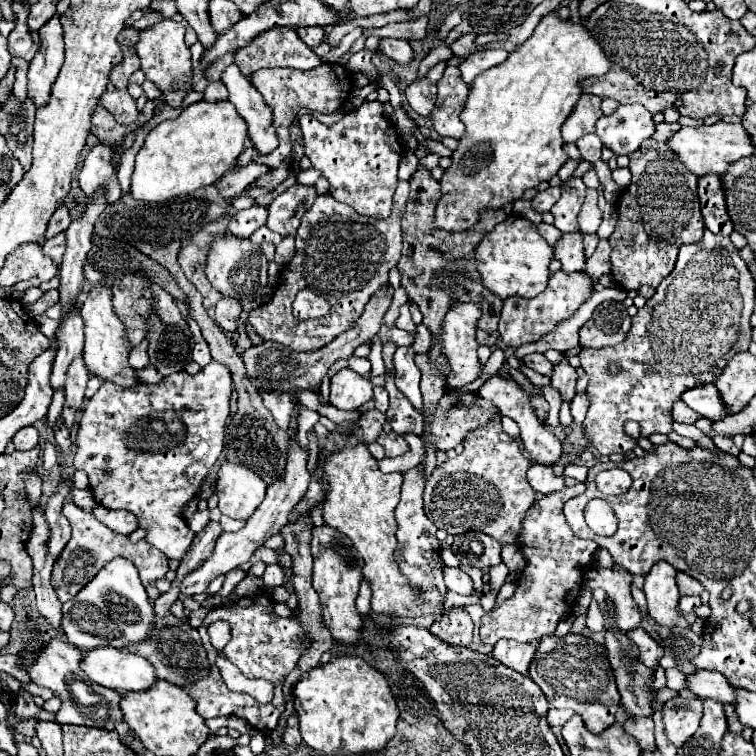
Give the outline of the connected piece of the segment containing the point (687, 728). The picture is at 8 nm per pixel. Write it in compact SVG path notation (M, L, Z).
M681 696L663 704L663 724L669 740L681 748L695 734L701 720L701 700L685 700Z

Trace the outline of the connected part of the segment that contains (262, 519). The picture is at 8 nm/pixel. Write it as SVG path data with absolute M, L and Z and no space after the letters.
M289 434L289 438L293 438L293 446L289 446L289 462L285 462L285 474L281 474L281 478L277 478L277 482L273 482L273 486L267 486L267 496L265 502L257 508L257 512L249 518L249 522L239 530L239 532L223 532L217 538L215 550L213 554L191 574L187 574L179 586L181 594L185 596L193 596L199 592L205 592L209 582L221 574L227 574L229 570L237 568L239 564L247 562L253 552L265 544L267 538L275 536L281 532L281 528L287 524L287 516L293 510L293 506L305 496L307 486L309 486L309 472L307 472L307 458L309 458L309 448L307 446L299 446L299 442L295 440L295 434Z

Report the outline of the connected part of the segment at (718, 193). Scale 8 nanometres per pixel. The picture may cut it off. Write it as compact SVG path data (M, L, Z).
M707 174L699 178L699 198L705 226L713 234L729 236L733 232L733 222L727 214L725 194L721 190L721 178L717 174Z

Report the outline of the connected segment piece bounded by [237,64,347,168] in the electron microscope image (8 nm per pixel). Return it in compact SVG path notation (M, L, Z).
M321 64L309 72L301 72L295 68L267 68L267 70L257 70L257 74L251 76L253 86L261 92L261 96L265 98L265 102L271 106L273 110L273 126L277 130L279 136L279 148L273 150L267 156L259 156L253 146L247 146L245 152L239 156L237 166L245 166L249 162L261 162L267 168L277 168L283 158L291 152L291 140L289 140L289 126L291 122L299 116L301 110L309 110L309 112L319 112L319 114L331 114L341 106L343 100L343 90L341 84L337 80L337 76L333 72L347 72L347 68L339 66L339 64Z

